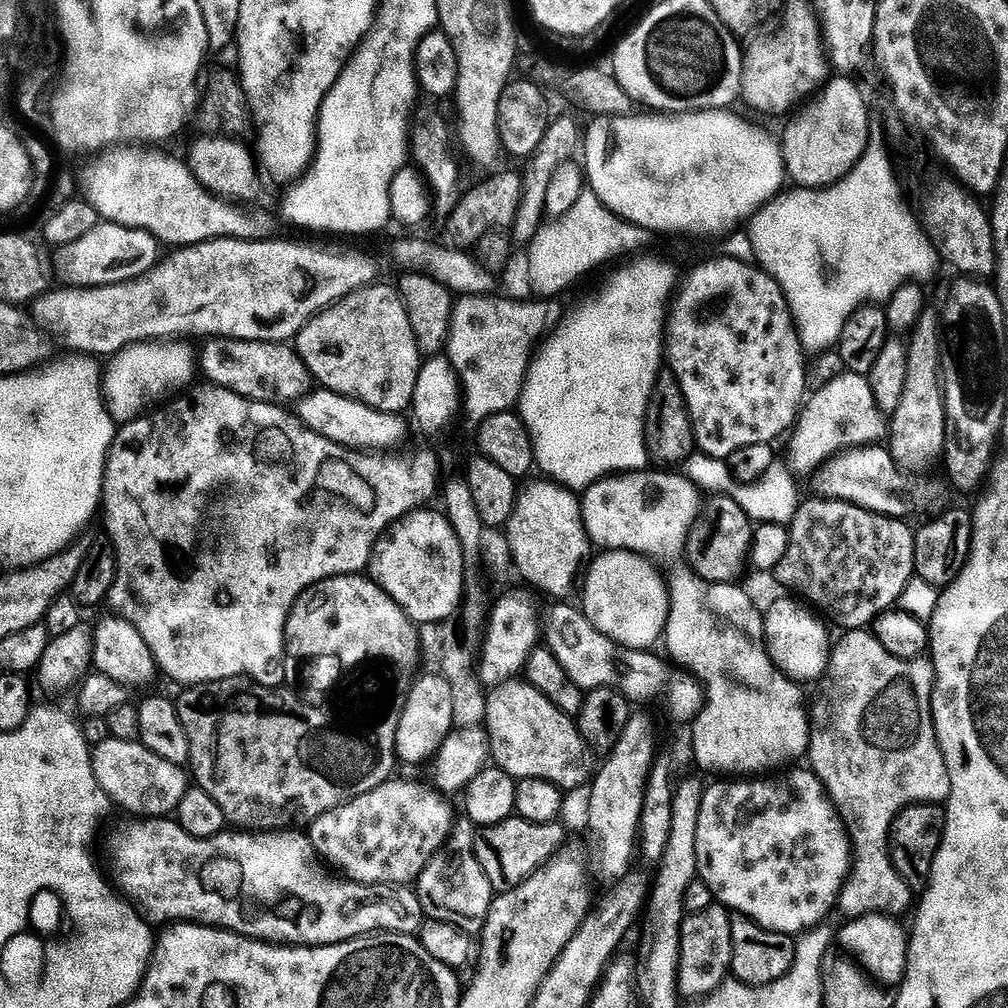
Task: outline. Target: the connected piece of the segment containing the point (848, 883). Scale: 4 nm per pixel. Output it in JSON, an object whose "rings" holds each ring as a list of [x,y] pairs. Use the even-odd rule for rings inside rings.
{"rings":[[[848,630],[843,633],[837,644],[831,649],[828,658],[828,668],[825,670],[822,679],[819,681],[820,693],[816,696],[816,705],[810,708],[810,735],[808,738],[807,763],[811,771],[816,773],[817,778],[824,783],[828,796],[840,816],[841,823],[847,829],[848,839],[851,845],[851,854],[854,863],[850,868],[850,875],[840,887],[840,898],[838,901],[839,911],[845,912],[845,917],[855,918],[858,916],[871,916],[873,914],[900,914],[908,908],[908,903],[914,900],[914,893],[908,888],[906,880],[896,872],[889,856],[889,836],[891,826],[895,818],[904,808],[912,804],[935,804],[947,801],[950,794],[950,774],[946,770],[944,755],[940,749],[940,743],[936,737],[936,727],[932,717],[932,692],[936,689],[936,669],[928,658],[917,658],[903,660],[895,657],[882,646],[882,642],[868,630]]]}

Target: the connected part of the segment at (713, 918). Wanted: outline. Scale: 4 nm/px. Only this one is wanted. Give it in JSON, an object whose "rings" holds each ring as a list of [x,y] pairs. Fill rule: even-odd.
{"rings":[[[712,902],[709,908],[704,908],[701,912],[689,911],[685,915],[684,924],[680,927],[680,965],[678,966],[678,992],[683,999],[707,999],[729,979],[732,970],[732,955],[734,954],[732,935],[730,934],[732,917],[733,913],[719,902]]]}

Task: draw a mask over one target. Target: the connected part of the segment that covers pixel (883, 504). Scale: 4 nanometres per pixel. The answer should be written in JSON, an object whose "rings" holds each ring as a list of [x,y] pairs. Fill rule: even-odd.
{"rings":[[[876,444],[849,449],[831,458],[815,473],[815,493],[823,499],[848,501],[859,508],[903,520],[928,512],[943,502],[945,485],[942,482],[941,485],[934,480],[927,484],[920,478],[910,480],[891,451],[882,447]]]}

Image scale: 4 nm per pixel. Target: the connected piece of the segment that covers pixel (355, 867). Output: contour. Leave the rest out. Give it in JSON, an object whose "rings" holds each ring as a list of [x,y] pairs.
{"rings":[[[391,778],[382,785],[374,786],[369,792],[358,793],[352,800],[317,817],[310,824],[306,835],[312,841],[321,861],[339,870],[347,879],[362,880],[365,884],[411,885],[430,863],[428,844],[436,848],[432,850],[443,849],[453,831],[454,817],[452,818],[452,808],[448,805],[449,797],[429,788]]]}

